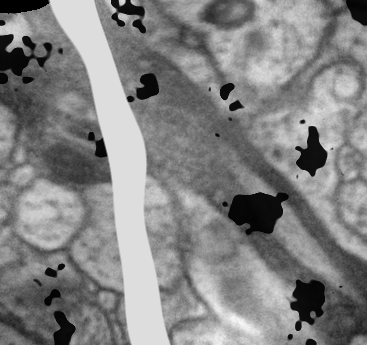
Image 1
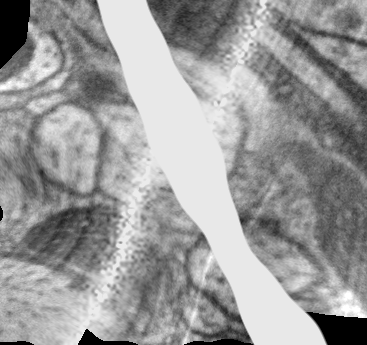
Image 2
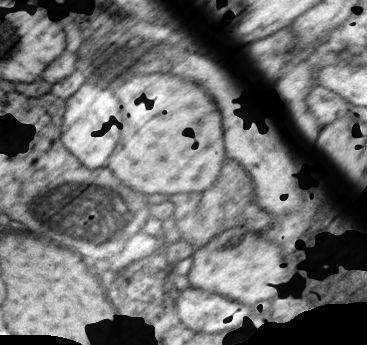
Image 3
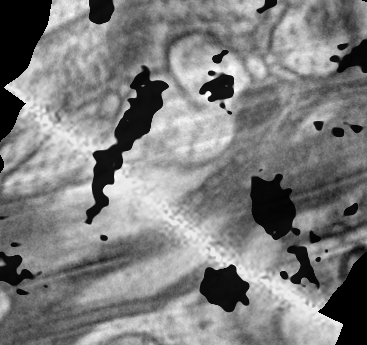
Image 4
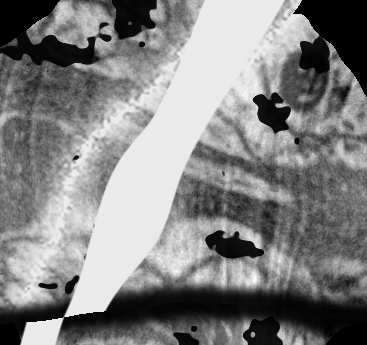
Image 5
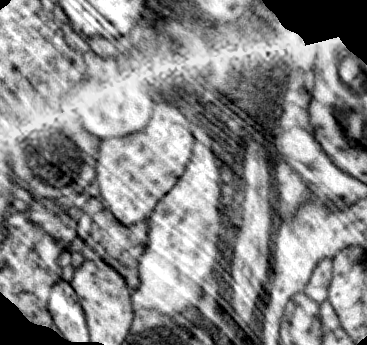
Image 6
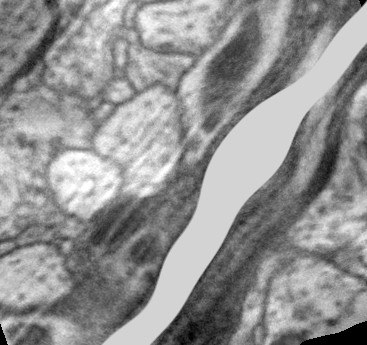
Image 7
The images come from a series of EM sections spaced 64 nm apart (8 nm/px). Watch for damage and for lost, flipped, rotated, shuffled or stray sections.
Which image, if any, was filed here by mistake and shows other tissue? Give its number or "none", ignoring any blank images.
none

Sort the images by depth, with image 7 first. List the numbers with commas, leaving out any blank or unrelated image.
7, 1, 4, 6, 3, 5, 2

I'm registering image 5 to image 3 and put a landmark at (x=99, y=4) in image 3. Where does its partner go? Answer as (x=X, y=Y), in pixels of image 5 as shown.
(x=340, y=283)

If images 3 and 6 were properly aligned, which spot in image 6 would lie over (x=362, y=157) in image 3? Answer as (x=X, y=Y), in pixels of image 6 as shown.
(x=312, y=343)

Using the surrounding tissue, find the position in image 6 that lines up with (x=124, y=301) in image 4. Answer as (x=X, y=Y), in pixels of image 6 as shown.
(x=258, y=297)

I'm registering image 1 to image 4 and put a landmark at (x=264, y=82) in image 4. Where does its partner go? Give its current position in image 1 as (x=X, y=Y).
(x=35, y=164)

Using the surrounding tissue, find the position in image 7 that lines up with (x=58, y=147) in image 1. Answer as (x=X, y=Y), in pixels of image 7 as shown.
(x=104, y=244)

